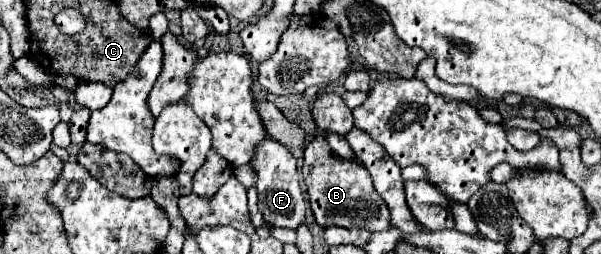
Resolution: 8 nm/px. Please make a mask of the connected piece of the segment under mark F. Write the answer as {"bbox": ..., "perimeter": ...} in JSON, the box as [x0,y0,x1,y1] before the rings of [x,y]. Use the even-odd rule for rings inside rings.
{"bbox":[252,139,306,229],"perimeter":[[[266,139],[258,145],[258,153],[252,159],[252,167],[258,175],[258,195],[260,195],[260,211],[268,223],[274,227],[286,227],[286,229],[298,229],[300,225],[306,223],[306,207],[304,207],[304,195],[298,183],[298,173],[296,173],[296,159],[292,153],[280,145],[274,139]]]}

